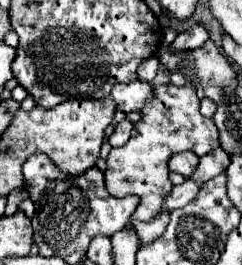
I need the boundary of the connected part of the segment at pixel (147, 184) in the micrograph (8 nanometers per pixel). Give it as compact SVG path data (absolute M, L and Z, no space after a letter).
M164 84L154 88L154 104L146 104L142 110L142 120L134 124L138 134L130 138L122 148L112 148L108 154L108 168L106 176L106 190L122 198L126 194L140 196L140 206L136 208L132 220L150 220L164 208L166 196L172 192L172 182L168 180L168 160L176 152L184 150L206 150L220 146L218 130L212 118L204 118L198 110L200 100L196 96L194 86L174 86Z

